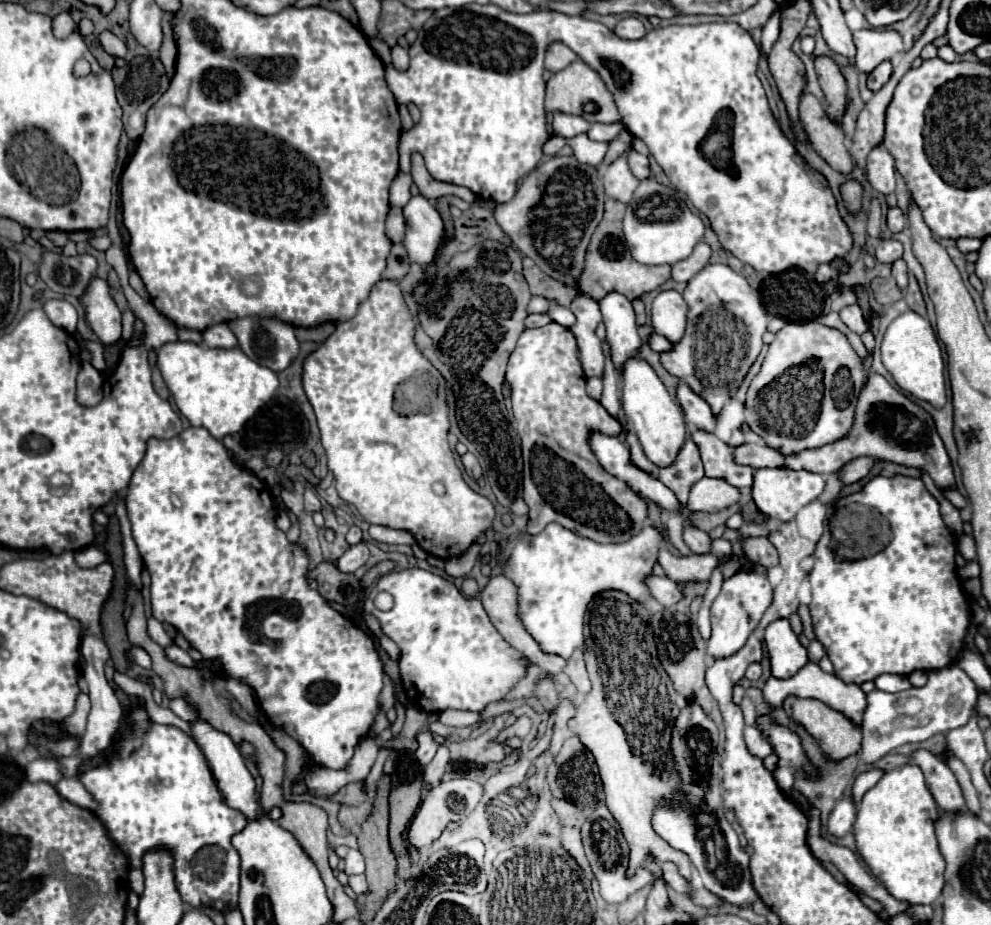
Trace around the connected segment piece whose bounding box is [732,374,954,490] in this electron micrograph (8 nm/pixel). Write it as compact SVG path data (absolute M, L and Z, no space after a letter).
M872 374L860 394L854 418L854 430L850 432L850 438L842 438L842 442L834 442L834 446L822 446L822 450L804 450L802 454L798 454L798 458L782 458L782 454L778 454L774 448L760 444L734 446L732 456L734 462L748 464L752 468L784 466L792 470L808 470L818 474L832 474L858 456L872 456L876 460L888 460L896 464L922 468L932 476L932 480L940 490L954 486L950 458L946 454L946 448L942 446L942 440L938 438L930 414L920 406L916 406L908 396L904 396L880 374Z

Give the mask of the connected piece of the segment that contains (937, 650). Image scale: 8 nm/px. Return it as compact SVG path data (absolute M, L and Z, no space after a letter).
M902 474L894 478L874 476L860 492L846 496L846 502L866 502L866 506L878 506L878 510L890 518L890 526L894 526L894 542L882 554L854 562L840 560L834 554L830 534L820 538L816 544L816 564L810 572L810 614L816 638L828 648L828 658L834 664L836 676L844 682L862 684L864 680L874 680L884 672L910 674L914 670L938 670L956 662L970 624L970 610L956 578L956 538L940 516L940 502L926 490L920 478L908 478Z

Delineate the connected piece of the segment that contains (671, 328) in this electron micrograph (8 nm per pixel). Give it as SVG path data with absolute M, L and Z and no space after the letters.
M662 290L652 302L650 320L658 334L678 342L686 328L686 302L678 290Z

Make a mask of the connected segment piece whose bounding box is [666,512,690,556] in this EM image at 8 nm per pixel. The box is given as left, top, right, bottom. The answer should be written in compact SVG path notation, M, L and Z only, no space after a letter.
M672 512L668 514L668 520L666 520L666 526L668 526L668 538L670 542L680 550L682 556L688 556L690 554L690 548L684 544L682 540L682 530L684 530L684 514L680 512Z

